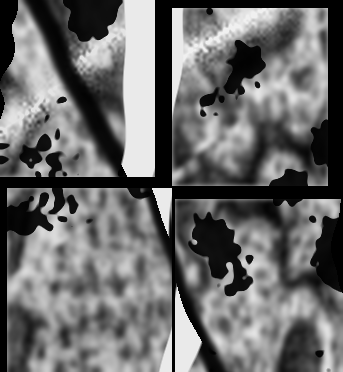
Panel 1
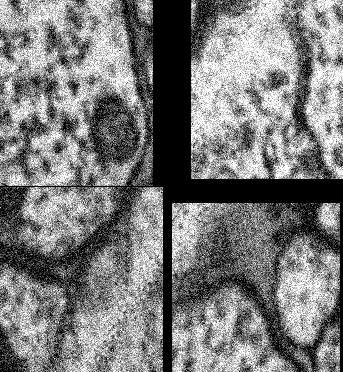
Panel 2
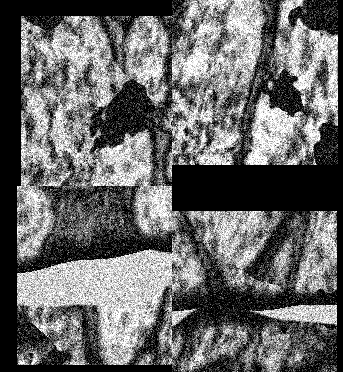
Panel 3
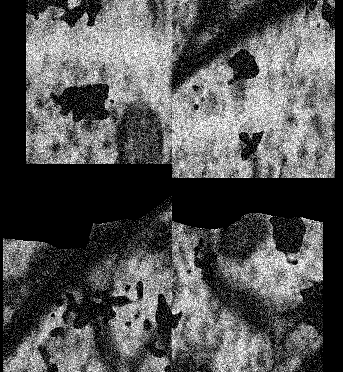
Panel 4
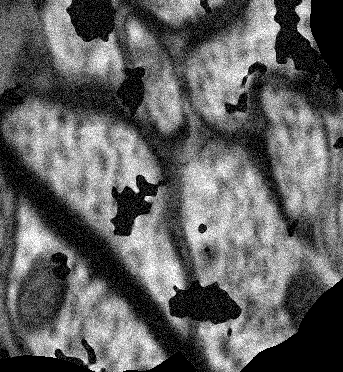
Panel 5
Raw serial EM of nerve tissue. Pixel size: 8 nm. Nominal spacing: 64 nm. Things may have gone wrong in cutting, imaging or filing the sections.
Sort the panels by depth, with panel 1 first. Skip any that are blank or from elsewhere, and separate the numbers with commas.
1, 4, 2, 5, 3

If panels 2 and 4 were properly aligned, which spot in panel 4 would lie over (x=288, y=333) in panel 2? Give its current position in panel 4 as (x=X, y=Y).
(x=113, y=348)

